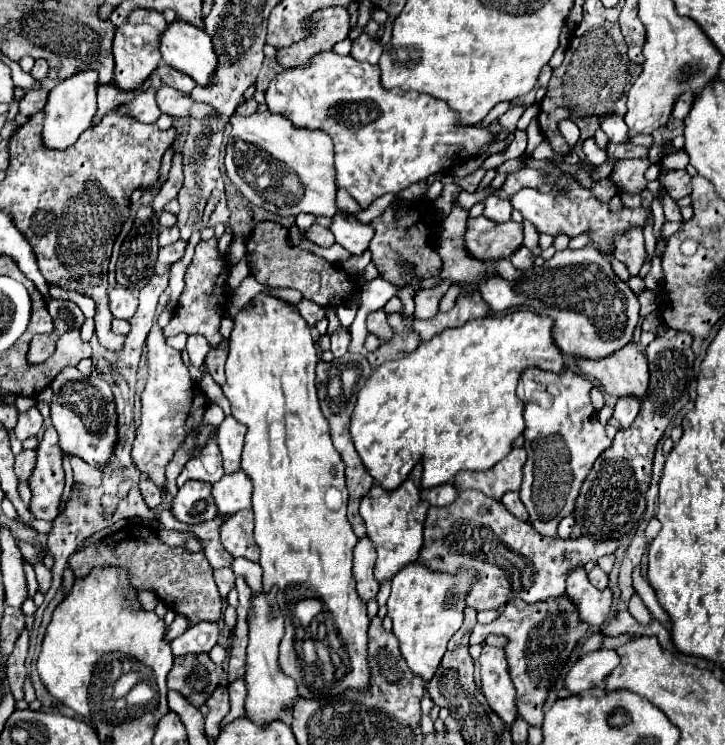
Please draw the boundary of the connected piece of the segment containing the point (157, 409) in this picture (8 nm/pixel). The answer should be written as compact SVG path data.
M156 323L146 339L148 351L148 379L142 391L142 417L136 429L136 439L132 443L132 463L134 467L156 483L160 489L166 485L166 467L174 459L176 451L182 447L188 435L194 433L194 451L192 457L200 455L204 443L214 435L214 425L204 425L202 417L208 409L208 397L202 393L200 385L192 381L188 367L180 359L180 351L172 349L164 335L162 327Z

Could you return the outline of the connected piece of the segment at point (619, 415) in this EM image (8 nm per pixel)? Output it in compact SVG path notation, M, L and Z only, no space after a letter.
M620 397L614 407L614 419L620 423L620 429L628 429L634 417L640 411L640 403L634 397Z

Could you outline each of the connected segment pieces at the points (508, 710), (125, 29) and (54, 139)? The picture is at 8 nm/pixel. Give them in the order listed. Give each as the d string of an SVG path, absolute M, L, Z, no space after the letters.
M484 645L480 655L480 681L482 681L482 693L496 711L496 715L502 719L504 725L512 727L512 723L518 719L516 711L516 691L512 687L512 681L508 677L508 663L504 657L504 649Z
M140 9L128 17L128 23L124 23L116 29L112 46L114 61L116 61L114 87L120 87L122 91L134 91L140 87L140 83L144 83L144 79L148 79L156 71L156 67L160 63L158 35L162 33L164 27L166 27L166 19L162 13Z
M80 71L64 81L60 81L48 95L46 103L46 119L44 119L44 131L42 139L46 147L52 149L66 149L76 139L84 129L90 127L92 115L96 113L96 91L98 91L98 71Z

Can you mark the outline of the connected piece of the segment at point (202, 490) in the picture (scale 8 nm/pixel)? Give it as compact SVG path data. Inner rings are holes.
M192 479L184 483L172 501L172 513L178 521L188 525L216 517L216 501L212 499L212 485Z

